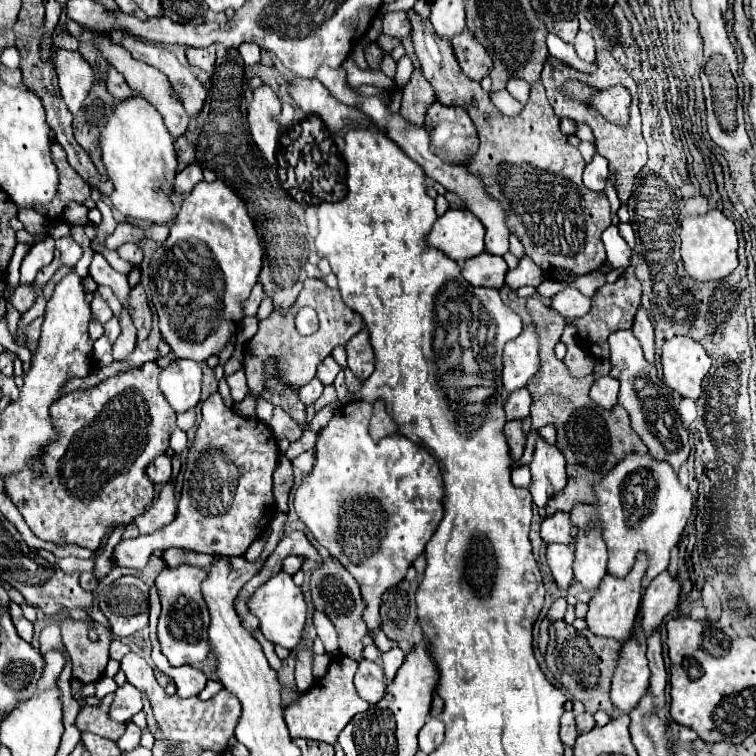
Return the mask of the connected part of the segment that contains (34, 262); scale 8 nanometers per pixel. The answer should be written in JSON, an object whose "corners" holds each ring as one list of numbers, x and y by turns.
{"corners":[[44,241,38,243,30,249,30,253,24,257,22,261,22,269,20,269,20,283,28,285,34,281,36,273,48,265,54,259,54,243,52,241]]}

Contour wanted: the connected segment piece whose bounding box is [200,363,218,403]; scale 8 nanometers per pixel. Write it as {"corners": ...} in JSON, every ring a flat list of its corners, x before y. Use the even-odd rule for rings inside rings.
{"corners":[[202,363,202,369,204,369,204,379,202,379,202,397,200,397,200,403,206,401,208,395,218,391,218,381,214,379,214,371,206,363]]}

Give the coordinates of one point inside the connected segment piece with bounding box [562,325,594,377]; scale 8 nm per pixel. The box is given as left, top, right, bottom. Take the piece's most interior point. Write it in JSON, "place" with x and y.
{"place":[578,364]}

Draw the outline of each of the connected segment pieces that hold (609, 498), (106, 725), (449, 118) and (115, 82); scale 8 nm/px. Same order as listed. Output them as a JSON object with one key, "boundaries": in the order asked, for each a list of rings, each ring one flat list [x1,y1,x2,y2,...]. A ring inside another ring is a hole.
{"boundaries":[[[628,455,624,461,620,461,596,487,596,495,598,495,598,505,574,505,574,509,570,509,570,521,578,527,584,527,586,521,598,521,602,523,602,535,604,541,608,545,608,573,614,577,626,577,636,561,636,553,646,553,648,557,648,571,646,577,642,581,642,593,646,589,646,585,660,575,670,561,670,551,672,547,682,539,686,521,690,517,692,509,676,509,676,507,684,507,684,501,690,499,694,505,694,497,692,493,680,485,674,469,664,463,664,461,654,461,650,455],[640,469,648,469,656,481,656,491,652,499,646,499,640,507,638,505,628,505,624,499,624,483,628,479,628,475,640,471],[608,503,612,503,612,511,608,511,608,519,606,517,606,509]],[[108,695,100,701,98,707,90,707,90,705,84,705,76,717,76,727,80,731,90,731,90,733,96,733,100,737,106,737,106,739,112,739,116,741,122,733,124,733,124,723,116,723,108,717,108,707,112,703,114,695]],[[434,101,424,117,432,149,444,163,458,163,458,155,472,155,478,149,476,127,462,107,444,107]],[[110,67,110,71,108,71,106,87,108,87,108,93,112,93,112,97,118,99,118,101,124,99,124,97,132,97,132,91,130,91,128,83,124,81,124,77,114,67]]]}

